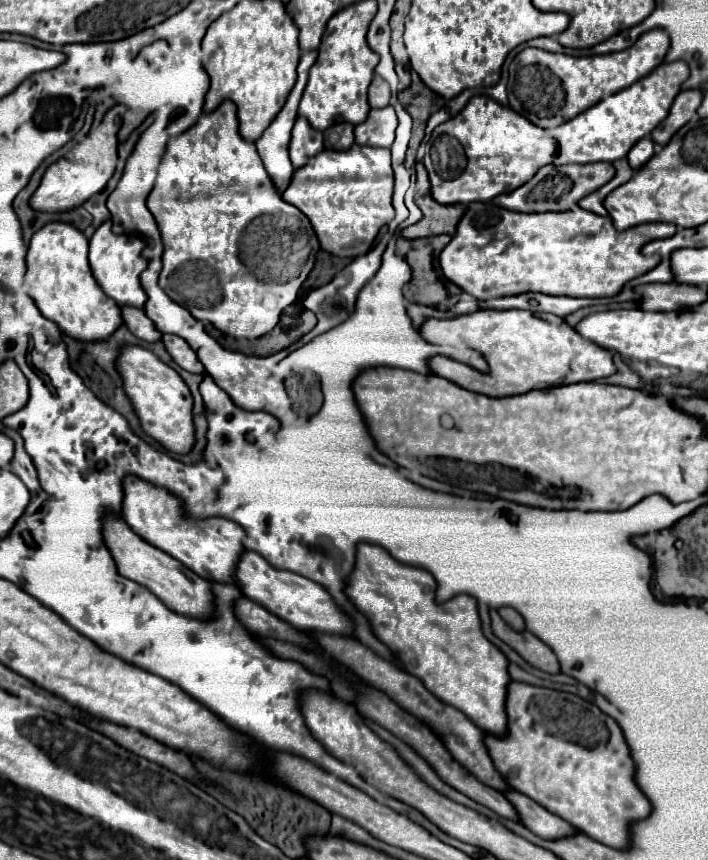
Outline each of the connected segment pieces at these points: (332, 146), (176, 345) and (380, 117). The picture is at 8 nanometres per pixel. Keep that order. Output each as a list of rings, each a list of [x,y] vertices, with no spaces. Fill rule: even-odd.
[[[349,122],[333,124],[323,134],[325,134],[325,148],[329,150],[347,150],[353,144],[353,124]]]
[[[163,334],[161,342],[165,344],[165,348],[167,348],[167,352],[171,354],[171,358],[173,358],[183,370],[195,372],[195,374],[203,374],[203,372],[205,372],[205,368],[203,368],[203,364],[199,362],[197,354],[191,350],[191,346],[189,346],[183,338],[173,336],[173,334]]]
[[[393,106],[371,110],[367,120],[355,126],[355,142],[389,148],[395,140],[395,128],[397,128],[397,116]]]

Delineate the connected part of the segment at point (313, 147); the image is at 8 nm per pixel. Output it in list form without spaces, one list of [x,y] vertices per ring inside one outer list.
[[[299,116],[295,120],[291,132],[291,144],[289,144],[289,156],[293,168],[301,168],[311,156],[319,154],[321,150],[323,150],[323,134],[311,128],[311,124]]]

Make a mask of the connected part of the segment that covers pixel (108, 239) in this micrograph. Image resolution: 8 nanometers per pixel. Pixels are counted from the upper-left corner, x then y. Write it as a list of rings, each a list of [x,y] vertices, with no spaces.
[[[105,220],[89,240],[89,264],[91,264],[93,276],[103,288],[103,292],[111,296],[119,306],[127,304],[127,306],[143,308],[147,300],[139,282],[139,276],[147,264],[147,260],[141,254],[143,248],[145,248],[145,240],[137,234],[113,234],[111,220]]]

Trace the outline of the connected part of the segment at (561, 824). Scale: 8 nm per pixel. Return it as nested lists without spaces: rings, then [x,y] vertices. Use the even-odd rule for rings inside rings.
[[[505,790],[503,796],[515,808],[519,822],[525,828],[529,828],[533,834],[541,836],[541,838],[555,840],[555,838],[563,838],[563,836],[569,836],[569,834],[577,832],[577,830],[573,830],[571,824],[567,824],[559,816],[547,812],[545,808],[541,808],[539,804],[529,800],[529,796],[525,796],[525,794],[517,792],[517,790]]]

